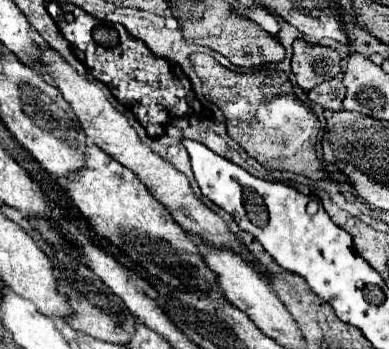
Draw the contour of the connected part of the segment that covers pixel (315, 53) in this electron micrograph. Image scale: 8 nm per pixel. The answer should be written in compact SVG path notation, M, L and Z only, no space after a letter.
M299 38L293 42L291 70L297 78L297 84L309 92L317 84L331 80L341 72L341 56L329 46L309 44L307 40Z

